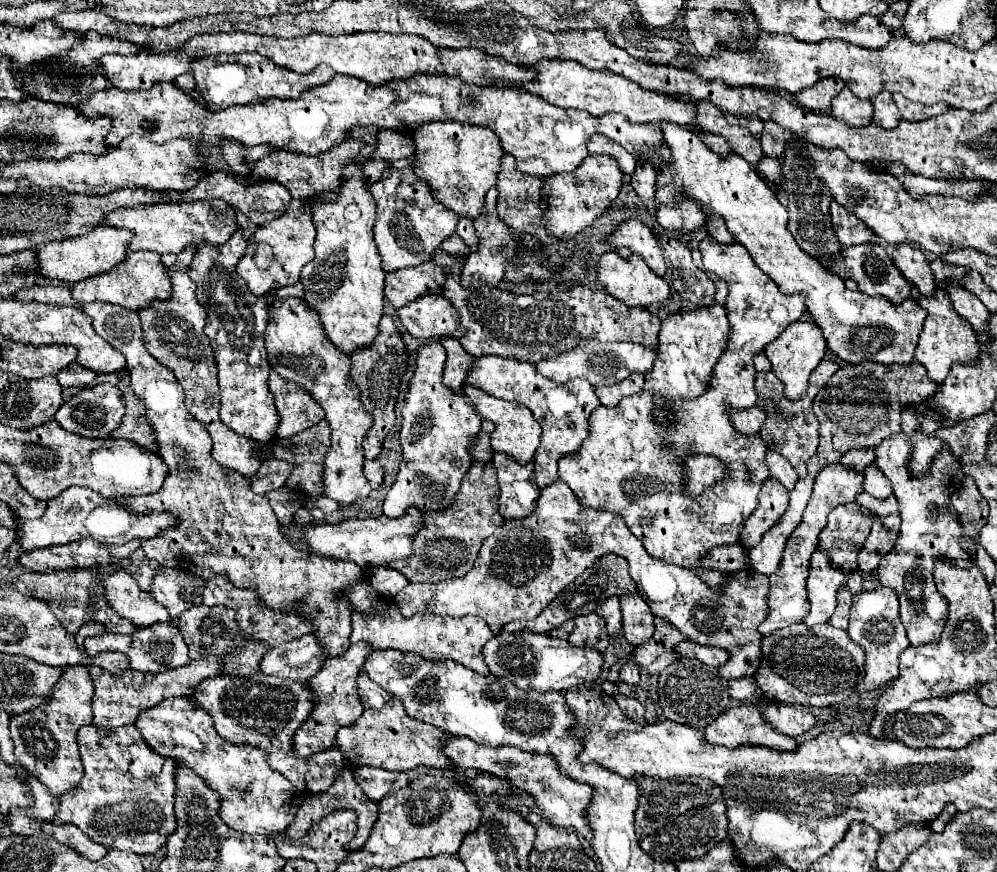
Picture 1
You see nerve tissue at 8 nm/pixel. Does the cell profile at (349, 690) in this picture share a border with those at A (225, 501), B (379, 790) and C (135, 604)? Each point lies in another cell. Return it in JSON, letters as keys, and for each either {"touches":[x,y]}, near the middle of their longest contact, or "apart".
{"A":{"touches":[341,654]},"B":"apart","C":"apart"}

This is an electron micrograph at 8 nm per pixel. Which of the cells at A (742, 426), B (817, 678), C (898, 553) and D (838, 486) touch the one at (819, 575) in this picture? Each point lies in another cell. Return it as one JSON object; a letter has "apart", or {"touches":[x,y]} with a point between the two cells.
{"A":"apart","B":{"touches":[815,624]},"C":"apart","D":{"touches":[806,585]}}

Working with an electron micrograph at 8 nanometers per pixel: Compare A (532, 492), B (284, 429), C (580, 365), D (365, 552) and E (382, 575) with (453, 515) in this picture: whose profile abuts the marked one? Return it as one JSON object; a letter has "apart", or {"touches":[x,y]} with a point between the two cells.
{"A":{"touches":[499,491]},"B":"apart","C":"apart","D":{"touches":[413,544]},"E":{"touches":[400,571]}}

